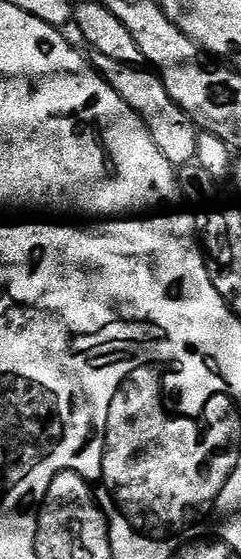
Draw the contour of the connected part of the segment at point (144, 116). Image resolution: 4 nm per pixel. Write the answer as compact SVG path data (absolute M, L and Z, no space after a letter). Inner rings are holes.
M97 53L93 55L92 65L104 81L121 96L124 104L128 104L128 108L132 108L132 112L140 116L152 140L156 140L156 148L164 152L164 160L168 160L177 168L197 159L196 144L200 131L188 116L188 112L184 112L184 108L180 108L180 104L176 104L176 100L168 96L168 88L164 88L164 84L153 70L142 66L120 64L120 60L112 60L109 56Z

